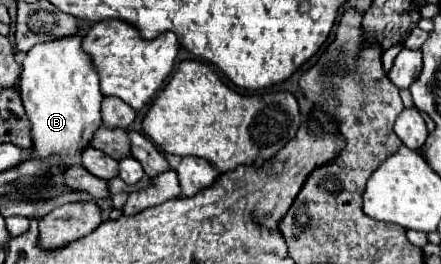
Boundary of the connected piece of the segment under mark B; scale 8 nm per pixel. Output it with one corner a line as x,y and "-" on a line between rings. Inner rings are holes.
86,24
78,26
78,34
42,42
32,46
26,52
26,58
22,62
22,76
20,76
20,94
24,100
26,114
32,122
32,142
34,142
34,158
46,158
50,154
60,154
62,160
58,168
80,164
80,152
88,146
94,130
100,126
100,102
102,102
102,90
98,82
98,72
92,62
92,56
82,50
82,38
86,34

